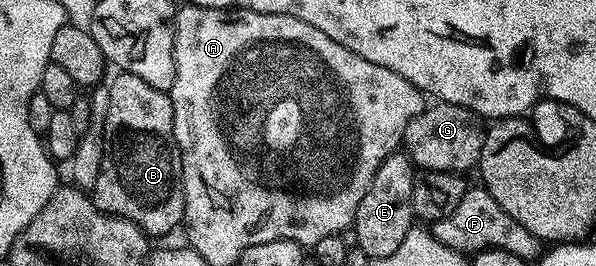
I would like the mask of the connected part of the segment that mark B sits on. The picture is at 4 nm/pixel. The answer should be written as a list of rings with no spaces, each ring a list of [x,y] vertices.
[[[123,71],[115,74],[117,77],[113,81],[107,82],[110,91],[110,111],[106,111],[106,123],[102,126],[102,152],[100,162],[102,171],[98,171],[96,185],[90,190],[93,203],[104,213],[110,213],[114,217],[121,217],[127,221],[133,221],[140,226],[143,233],[147,233],[149,238],[164,237],[171,229],[180,229],[184,219],[184,184],[182,183],[182,167],[180,166],[180,146],[176,143],[174,135],[174,107],[171,96],[163,89],[150,87],[150,83],[145,83],[143,79],[138,79],[138,75],[130,75]]]

